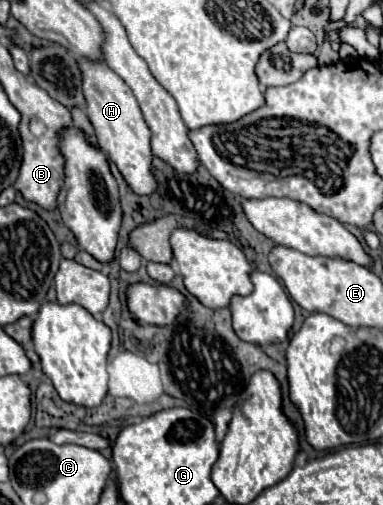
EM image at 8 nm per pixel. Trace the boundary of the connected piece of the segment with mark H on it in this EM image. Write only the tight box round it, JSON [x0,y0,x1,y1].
[79,59,155,195]

